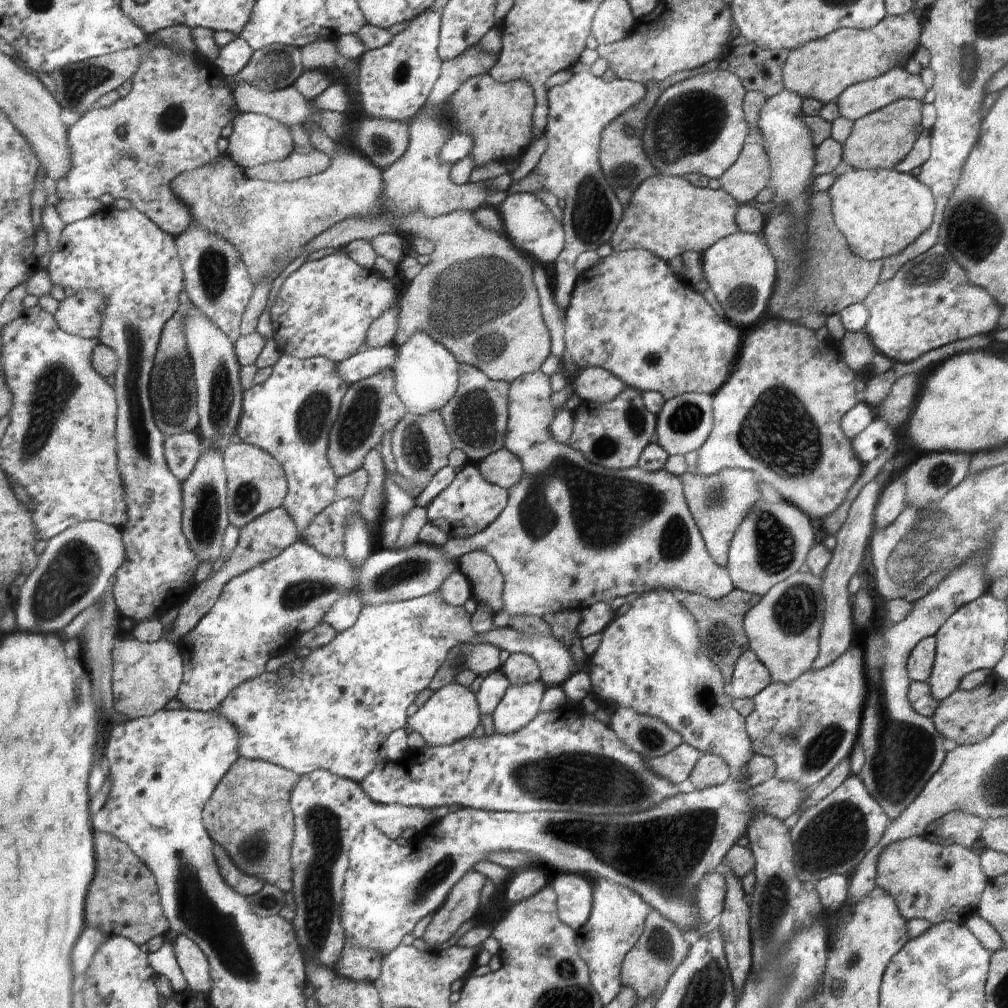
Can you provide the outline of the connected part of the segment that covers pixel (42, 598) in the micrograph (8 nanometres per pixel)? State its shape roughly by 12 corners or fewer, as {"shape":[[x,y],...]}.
{"shape":[[118,525],[50,540],[18,628],[58,635],[127,562]]}

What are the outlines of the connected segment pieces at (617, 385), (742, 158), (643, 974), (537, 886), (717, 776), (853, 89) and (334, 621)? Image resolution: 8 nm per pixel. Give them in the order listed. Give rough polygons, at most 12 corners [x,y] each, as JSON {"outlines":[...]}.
{"outlines":[[[583,368],[572,380],[582,402],[617,399],[626,388],[614,373]],[[747,144],[720,189],[739,203],[771,183],[763,145]],[[658,909],[624,960],[637,1002],[658,998],[690,954]],[[541,869],[513,874],[510,904],[531,898],[547,885]],[[706,752],[689,782],[694,789],[722,785],[730,778],[727,762]],[[894,68],[846,88],[836,104],[853,122],[900,98],[922,102],[920,74]],[[351,591],[332,604],[320,623],[336,633],[349,630],[362,608]]]}

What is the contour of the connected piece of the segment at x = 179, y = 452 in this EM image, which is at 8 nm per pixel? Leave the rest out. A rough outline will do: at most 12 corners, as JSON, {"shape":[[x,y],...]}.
{"shape":[[199,432],[167,438],[172,472],[186,482],[204,454]]}

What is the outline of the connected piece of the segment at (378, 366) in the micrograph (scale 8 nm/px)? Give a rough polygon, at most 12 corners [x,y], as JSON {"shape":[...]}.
{"shape":[[394,345],[366,346],[338,362],[338,376],[351,385],[392,368]]}

